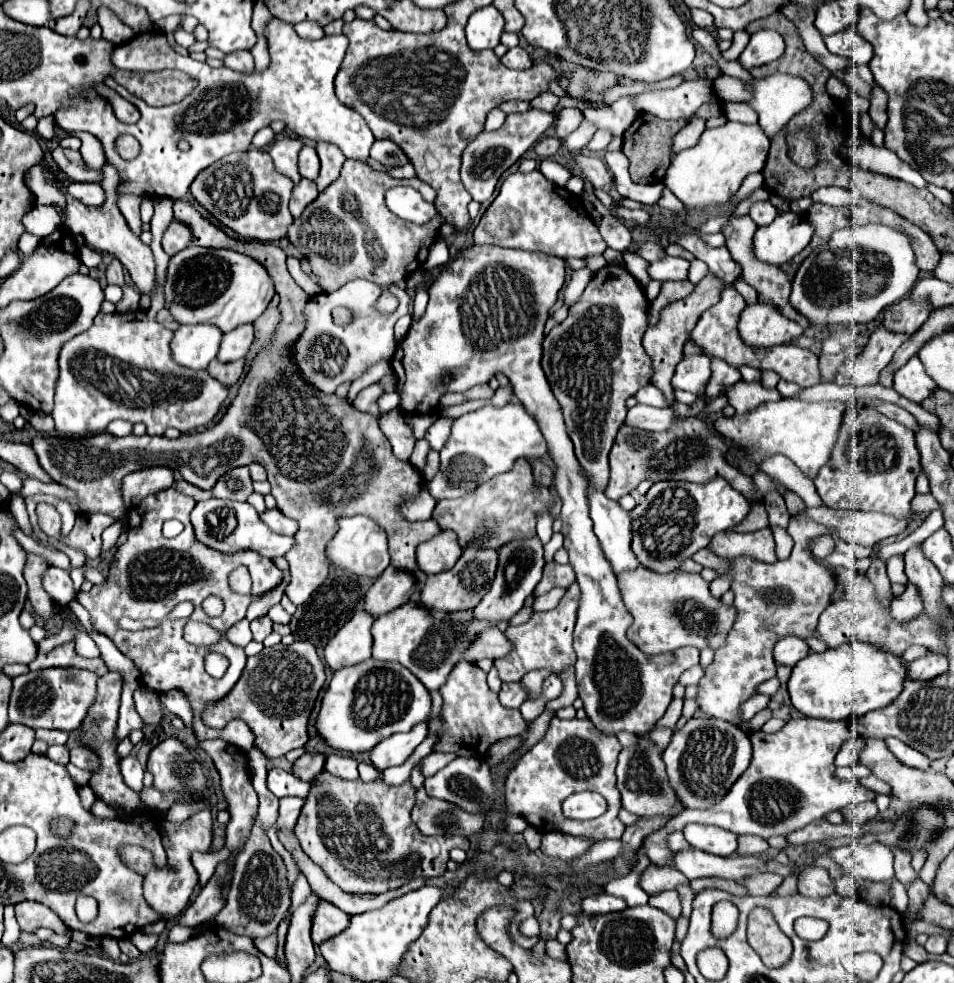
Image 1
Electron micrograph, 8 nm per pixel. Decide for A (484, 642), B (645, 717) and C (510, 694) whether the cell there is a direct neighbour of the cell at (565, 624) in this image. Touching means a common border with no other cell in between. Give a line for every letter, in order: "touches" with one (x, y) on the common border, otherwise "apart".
A: touches (508, 651)
B: touches (576, 621)
C: touches (512, 681)

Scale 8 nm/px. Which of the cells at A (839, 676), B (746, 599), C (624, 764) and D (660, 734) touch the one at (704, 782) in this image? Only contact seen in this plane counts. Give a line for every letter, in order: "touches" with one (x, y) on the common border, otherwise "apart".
A: apart
B: touches (721, 719)
C: touches (669, 782)
D: touches (670, 741)

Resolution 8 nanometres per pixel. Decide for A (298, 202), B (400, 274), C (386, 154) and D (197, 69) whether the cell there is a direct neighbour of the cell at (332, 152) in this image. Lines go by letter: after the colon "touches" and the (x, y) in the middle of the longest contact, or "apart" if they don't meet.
A: touches (315, 186)
B: touches (334, 179)
C: apart
D: touches (336, 146)

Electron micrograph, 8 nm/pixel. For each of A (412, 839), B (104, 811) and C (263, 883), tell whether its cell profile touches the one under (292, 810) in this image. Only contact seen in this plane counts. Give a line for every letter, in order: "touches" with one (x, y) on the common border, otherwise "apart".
A: touches (300, 813)
B: apart
C: touches (278, 811)

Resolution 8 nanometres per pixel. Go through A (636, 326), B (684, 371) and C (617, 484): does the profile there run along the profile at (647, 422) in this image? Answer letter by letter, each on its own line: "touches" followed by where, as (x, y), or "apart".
A: touches (625, 417)
B: apart
C: touches (651, 430)

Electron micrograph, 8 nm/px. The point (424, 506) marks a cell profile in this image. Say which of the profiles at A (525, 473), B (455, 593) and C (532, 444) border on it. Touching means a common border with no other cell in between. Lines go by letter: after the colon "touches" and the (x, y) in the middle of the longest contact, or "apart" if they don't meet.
A: touches (433, 509)
B: apart
C: touches (430, 493)

